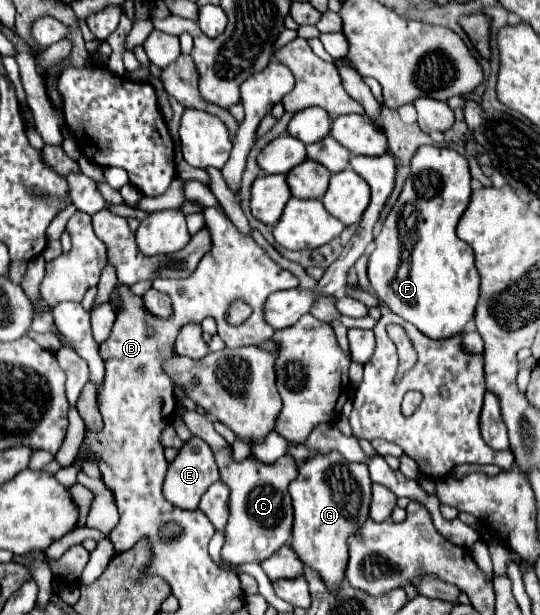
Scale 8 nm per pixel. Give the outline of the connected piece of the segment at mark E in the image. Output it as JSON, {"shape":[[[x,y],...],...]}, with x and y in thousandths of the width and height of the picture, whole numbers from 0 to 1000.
{"shape":[[[354,712],[350,719],[343,719],[328,738],[328,745],[313,754],[313,767],[306,774],[306,787],[302,787],[302,803],[317,820],[328,820],[331,826],[343,829],[361,829],[372,807],[380,803],[380,797],[406,780],[406,764],[394,745],[394,732],[387,728],[387,722],[372,712]]]}

